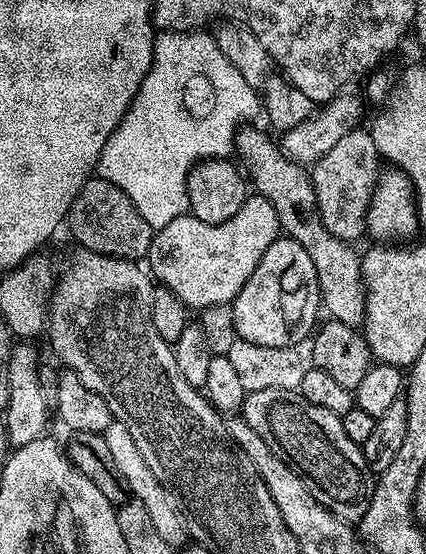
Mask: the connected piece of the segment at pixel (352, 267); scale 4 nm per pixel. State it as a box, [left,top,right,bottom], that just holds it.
[234,126,366,325]

